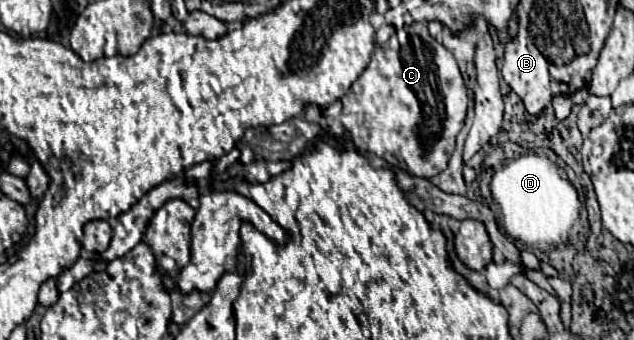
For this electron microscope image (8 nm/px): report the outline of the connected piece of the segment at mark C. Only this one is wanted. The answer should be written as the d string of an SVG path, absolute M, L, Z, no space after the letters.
M416 24L410 28L406 42L404 38L400 38L400 34L396 34L388 42L374 48L372 60L364 74L354 82L354 86L350 86L342 103L341 99L337 100L330 108L322 111L319 124L323 130L328 130L328 133L339 140L350 132L352 142L360 150L368 152L370 148L372 154L384 158L388 164L404 170L410 176L432 178L448 166L448 160L454 152L456 134L464 126L466 104L466 86L460 76L458 64L454 62L454 56L428 34L426 24Z

